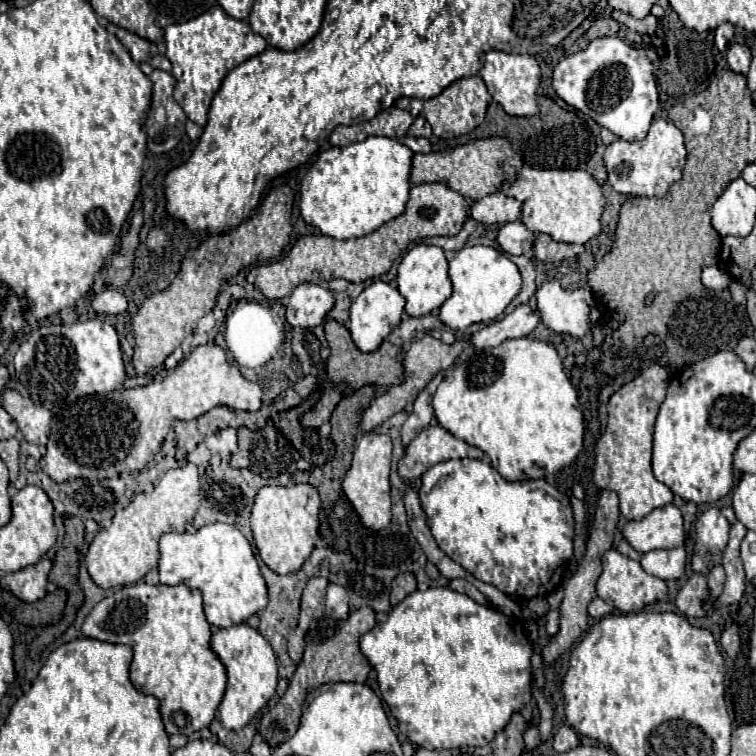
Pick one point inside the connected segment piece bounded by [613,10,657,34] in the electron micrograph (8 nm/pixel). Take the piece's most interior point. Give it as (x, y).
(647, 25)

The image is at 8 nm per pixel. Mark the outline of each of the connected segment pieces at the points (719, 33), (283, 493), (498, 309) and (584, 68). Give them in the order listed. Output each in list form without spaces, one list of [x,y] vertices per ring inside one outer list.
[[[725,22],[715,30],[715,46],[717,46],[721,52],[725,52],[731,40],[733,40],[733,24]]]
[[[311,484],[295,486],[263,486],[253,504],[251,530],[263,562],[277,574],[297,572],[301,564],[311,556],[319,538],[319,492]]]
[[[465,246],[449,262],[449,278],[453,282],[453,294],[441,306],[439,318],[451,330],[465,330],[475,322],[495,320],[521,290],[519,268],[491,246]]]
[[[617,36],[595,38],[585,50],[563,58],[553,70],[553,88],[559,98],[591,116],[599,126],[623,140],[643,140],[659,108],[655,50],[637,50]]]

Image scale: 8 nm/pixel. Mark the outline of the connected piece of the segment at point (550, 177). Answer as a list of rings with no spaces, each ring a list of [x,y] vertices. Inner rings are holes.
[[[523,166],[517,180],[503,184],[501,190],[523,202],[521,222],[535,234],[545,232],[557,242],[585,244],[601,234],[601,214],[605,210],[603,190],[585,170],[535,170]]]

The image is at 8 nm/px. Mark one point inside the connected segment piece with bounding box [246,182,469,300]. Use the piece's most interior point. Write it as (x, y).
(433, 209)

